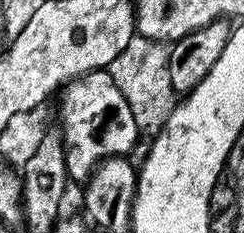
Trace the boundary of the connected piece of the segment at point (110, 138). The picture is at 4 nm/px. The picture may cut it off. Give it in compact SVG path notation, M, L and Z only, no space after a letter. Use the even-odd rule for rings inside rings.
M95 69L84 77L76 77L62 86L57 100L57 125L63 135L65 167L72 182L86 182L87 176L105 159L128 156L132 152L130 149L141 139L140 129L129 111L125 95L121 93L117 83L113 81L113 75L107 69Z

